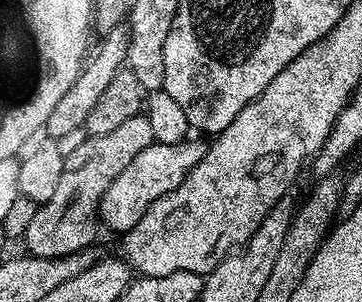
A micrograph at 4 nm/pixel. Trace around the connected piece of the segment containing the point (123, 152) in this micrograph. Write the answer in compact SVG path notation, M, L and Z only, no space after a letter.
M138 115L119 124L105 135L84 136L84 141L63 159L63 170L57 187L48 201L40 204L30 220L29 229L22 240L27 243L26 252L32 257L68 257L96 244L95 232L101 229L99 204L109 191L109 183L145 151L145 147L155 144L153 127L146 115Z

